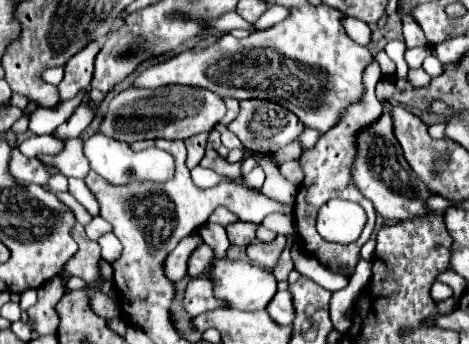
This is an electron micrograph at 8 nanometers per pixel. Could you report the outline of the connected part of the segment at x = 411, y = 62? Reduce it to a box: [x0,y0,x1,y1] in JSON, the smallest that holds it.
[406,46,430,68]

